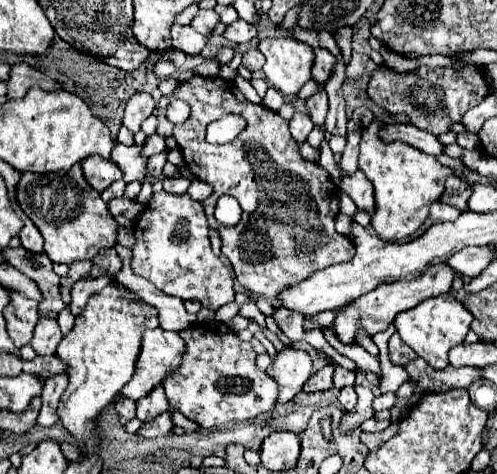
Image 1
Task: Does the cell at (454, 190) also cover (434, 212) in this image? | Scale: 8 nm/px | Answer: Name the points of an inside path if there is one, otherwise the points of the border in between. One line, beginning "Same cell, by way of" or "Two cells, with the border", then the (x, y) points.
Two cells, with the border (440, 201), (445, 201), (447, 204), (449, 204), (449, 206), (454, 206), (455, 208), (458, 208), (462, 213)

